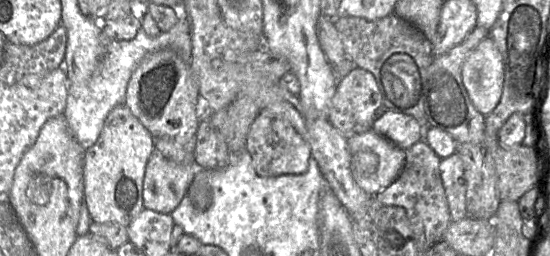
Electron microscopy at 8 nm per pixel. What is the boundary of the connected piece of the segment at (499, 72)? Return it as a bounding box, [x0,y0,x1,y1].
[462,37,504,116]

